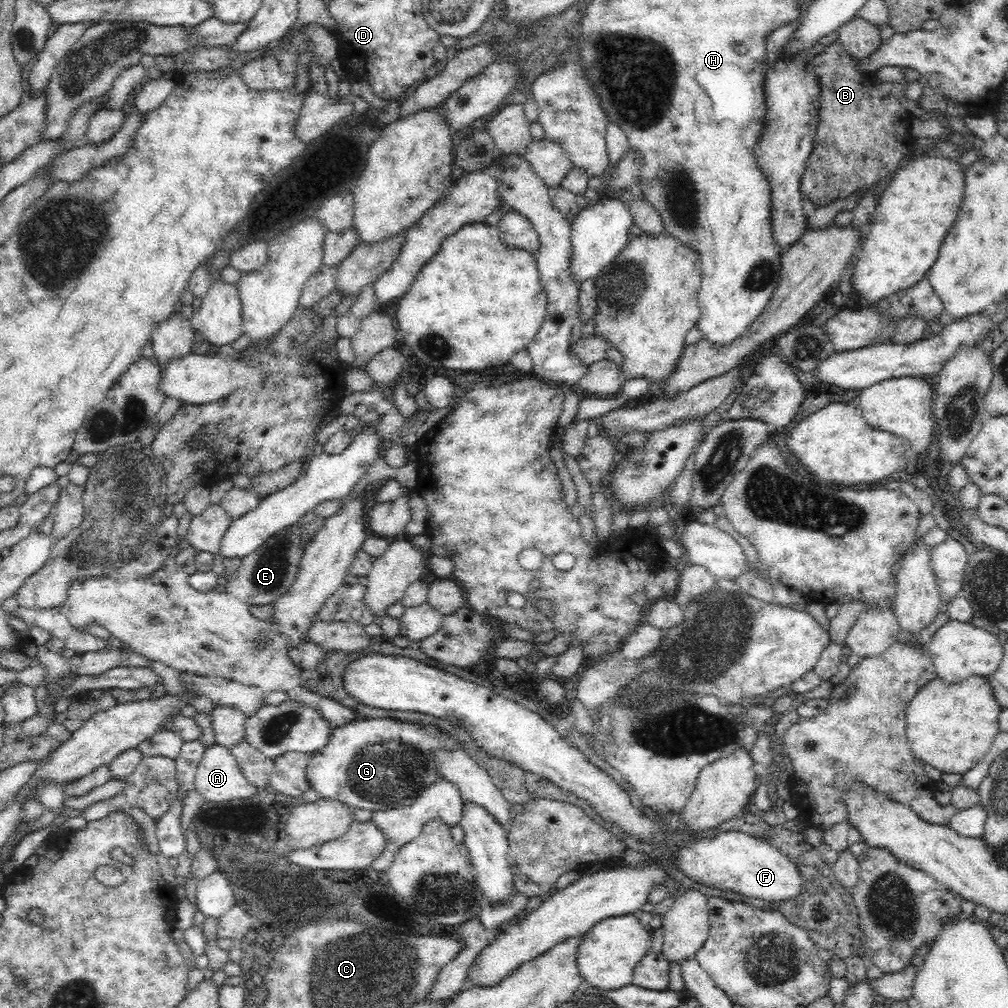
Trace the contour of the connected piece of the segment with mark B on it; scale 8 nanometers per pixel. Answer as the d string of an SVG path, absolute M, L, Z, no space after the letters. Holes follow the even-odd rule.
M838 41L816 56L816 65L812 71L819 78L819 125L806 170L801 176L800 191L815 206L826 206L834 200L849 197L860 188L873 188L851 211L851 225L866 231L881 192L890 184L890 178L899 168L900 160L908 161L909 156L918 155L913 149L916 142L909 132L912 115L900 103L902 90L896 86L892 88L892 83L882 82L878 82L878 88L874 88L874 80L868 82L868 78L860 74L856 60L843 50ZM886 98L888 114L876 116L886 110Z

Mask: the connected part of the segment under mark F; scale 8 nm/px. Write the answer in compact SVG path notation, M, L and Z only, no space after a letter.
M740 831L722 832L714 838L702 838L698 842L684 844L674 862L688 878L700 884L720 890L732 890L768 903L784 902L805 895L805 880L795 862L764 839L748 836Z

